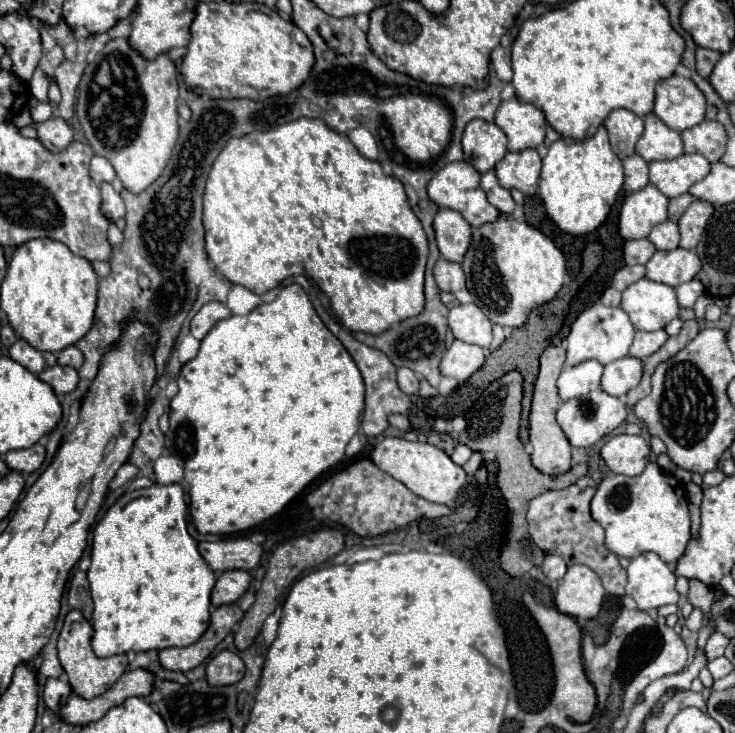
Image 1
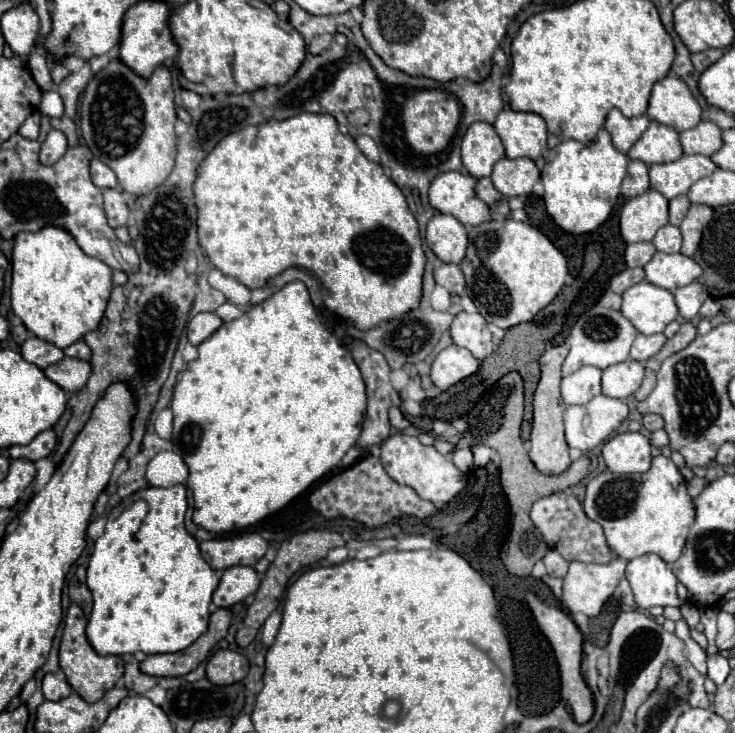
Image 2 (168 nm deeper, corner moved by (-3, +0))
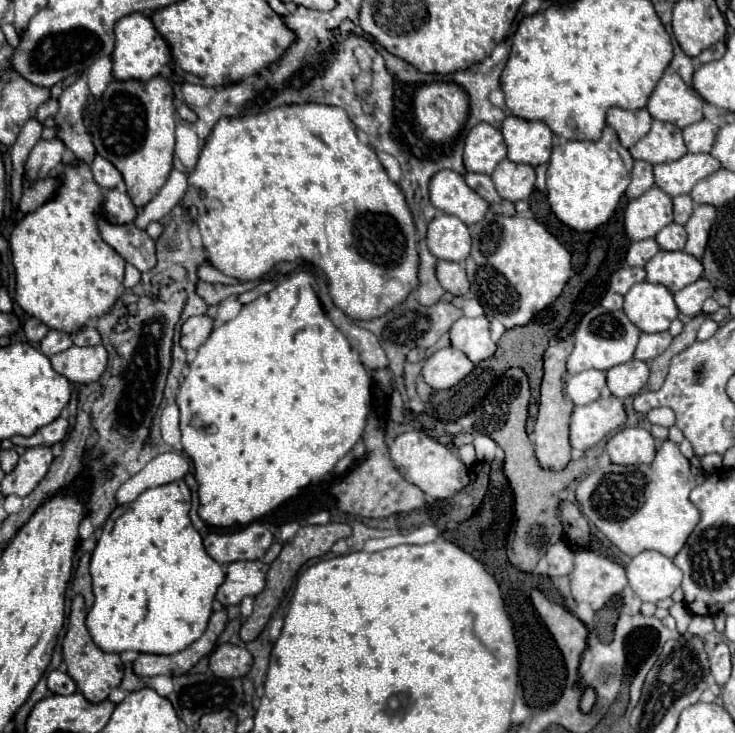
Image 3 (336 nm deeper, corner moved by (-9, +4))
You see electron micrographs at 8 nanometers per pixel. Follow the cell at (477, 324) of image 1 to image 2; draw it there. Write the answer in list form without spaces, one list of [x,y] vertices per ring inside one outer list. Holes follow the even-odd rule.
[[[478,312],[456,314],[454,322],[452,322],[452,328],[450,328],[450,334],[452,334],[454,344],[468,348],[478,360],[484,360],[488,354],[494,352],[488,322]]]

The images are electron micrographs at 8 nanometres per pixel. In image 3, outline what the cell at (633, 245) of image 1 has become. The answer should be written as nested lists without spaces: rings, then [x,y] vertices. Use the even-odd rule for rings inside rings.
[[[654,238],[632,242],[630,248],[628,248],[628,254],[626,254],[626,264],[628,266],[644,266],[658,250],[660,248],[658,248]]]

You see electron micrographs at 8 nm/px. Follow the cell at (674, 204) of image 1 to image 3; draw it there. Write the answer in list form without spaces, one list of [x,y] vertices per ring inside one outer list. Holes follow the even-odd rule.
[[[674,196],[674,222],[676,224],[686,224],[688,218],[692,216],[694,210],[694,202],[690,196]]]

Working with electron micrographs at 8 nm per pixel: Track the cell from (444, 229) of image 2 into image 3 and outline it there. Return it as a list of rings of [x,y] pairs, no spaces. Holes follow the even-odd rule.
[[[444,212],[434,216],[428,224],[428,250],[438,260],[464,262],[470,254],[470,232],[466,224]]]

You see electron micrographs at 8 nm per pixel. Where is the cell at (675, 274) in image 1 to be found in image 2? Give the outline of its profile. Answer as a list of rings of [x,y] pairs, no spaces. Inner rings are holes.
[[[656,252],[654,258],[644,266],[644,270],[648,282],[666,290],[686,286],[702,274],[702,268],[690,256],[666,252]]]

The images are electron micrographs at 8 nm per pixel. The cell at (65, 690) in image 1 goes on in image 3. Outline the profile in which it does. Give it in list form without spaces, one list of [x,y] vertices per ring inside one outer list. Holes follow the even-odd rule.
[[[52,670],[48,674],[48,688],[54,694],[74,694],[76,692],[74,680],[66,672],[60,672],[60,670]]]

